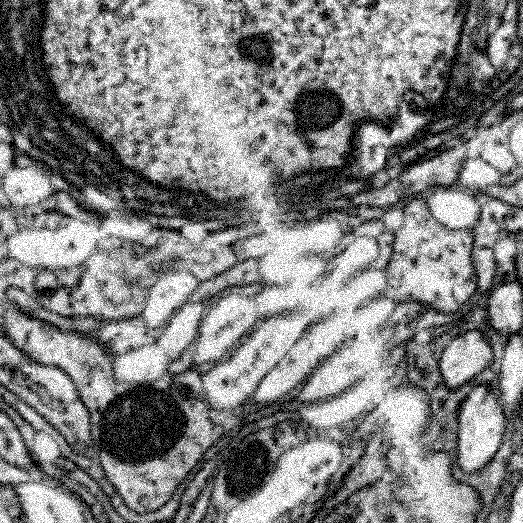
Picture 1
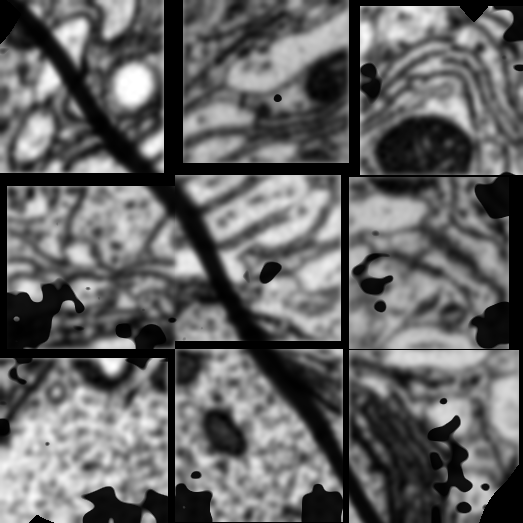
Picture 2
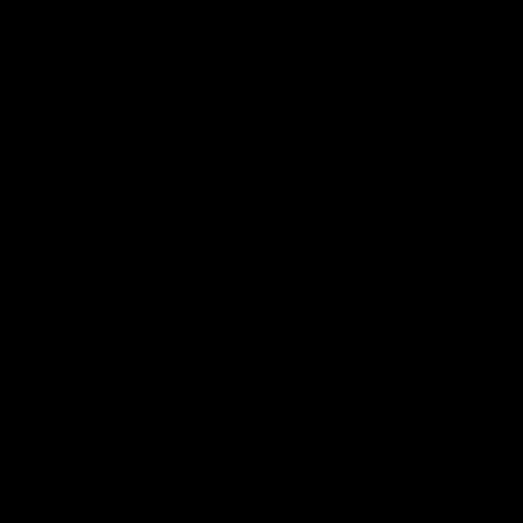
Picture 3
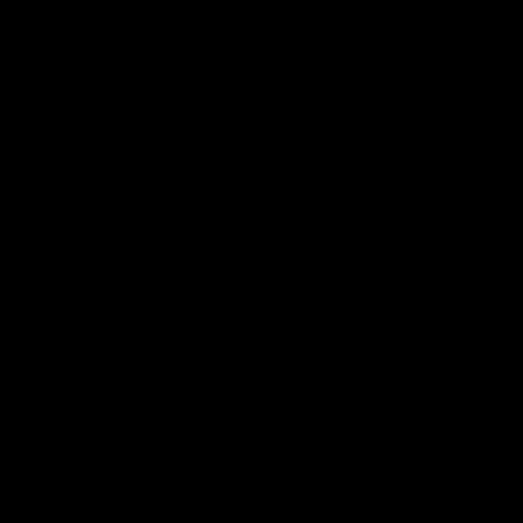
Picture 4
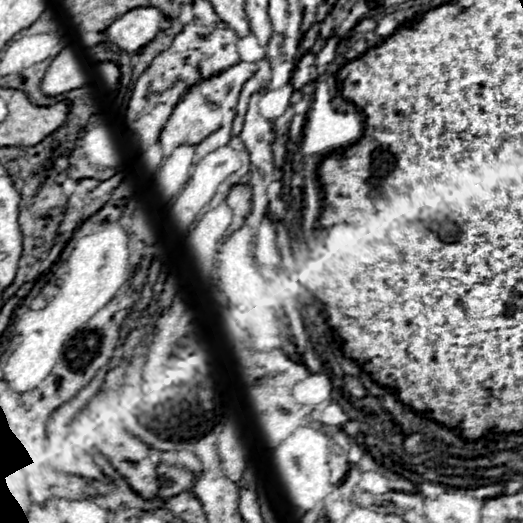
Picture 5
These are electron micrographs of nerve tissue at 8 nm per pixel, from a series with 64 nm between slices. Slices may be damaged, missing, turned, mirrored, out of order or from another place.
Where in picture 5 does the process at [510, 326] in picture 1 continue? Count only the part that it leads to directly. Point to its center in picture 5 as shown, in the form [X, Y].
[131, 32]

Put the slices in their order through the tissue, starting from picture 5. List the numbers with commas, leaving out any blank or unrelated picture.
5, 2, 1

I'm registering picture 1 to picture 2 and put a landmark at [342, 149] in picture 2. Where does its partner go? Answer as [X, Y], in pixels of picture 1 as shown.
[202, 428]

